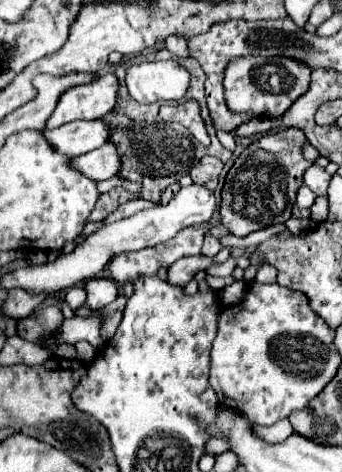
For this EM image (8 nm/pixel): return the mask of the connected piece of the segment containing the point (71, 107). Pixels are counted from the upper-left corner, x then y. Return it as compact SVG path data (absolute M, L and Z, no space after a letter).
M114 73L100 75L92 83L68 89L60 97L52 117L46 123L46 129L54 129L76 119L104 117L106 113L110 113L110 109L114 109L116 95L118 95L118 79L114 77Z

